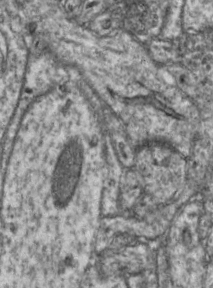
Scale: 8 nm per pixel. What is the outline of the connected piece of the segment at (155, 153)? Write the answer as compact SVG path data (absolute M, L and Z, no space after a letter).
M152 142L136 150L134 169L142 176L144 192L151 195L159 205L172 202L187 183L187 158L171 146L162 142Z

